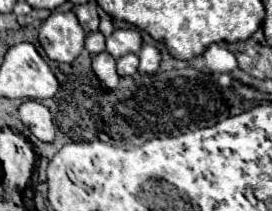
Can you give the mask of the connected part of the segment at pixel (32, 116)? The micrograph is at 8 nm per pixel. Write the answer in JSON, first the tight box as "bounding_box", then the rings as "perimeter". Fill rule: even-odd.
{"bounding_box":[19,101,55,143],"perimeter":[[[25,101],[19,107],[19,119],[23,125],[39,139],[45,143],[51,143],[55,139],[55,125],[51,121],[51,113],[47,107],[43,107],[37,101]]]}

